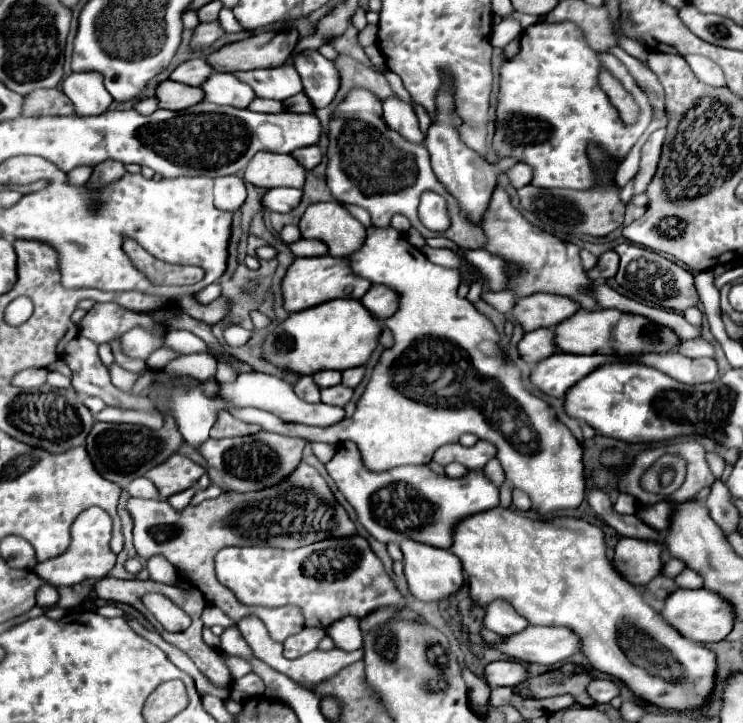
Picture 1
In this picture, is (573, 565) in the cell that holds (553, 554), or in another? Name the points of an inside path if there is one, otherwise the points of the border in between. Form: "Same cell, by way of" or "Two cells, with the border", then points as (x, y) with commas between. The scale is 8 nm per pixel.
Same cell, by way of (563, 562)

